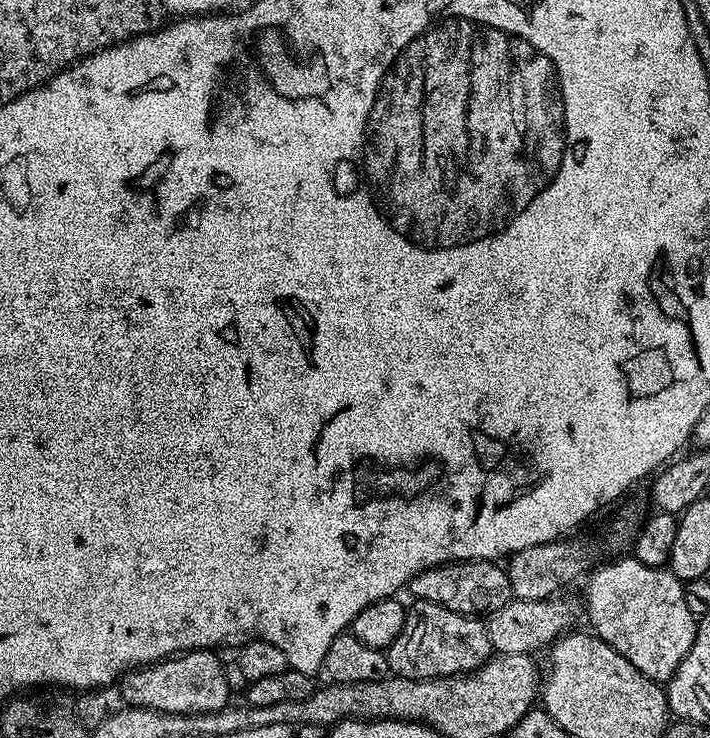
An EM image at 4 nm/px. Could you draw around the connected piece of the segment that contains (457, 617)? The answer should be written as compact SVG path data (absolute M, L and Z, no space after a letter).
M417 600L408 608L402 634L394 638L386 655L389 673L415 680L433 680L439 676L474 672L489 660L493 652L487 627L479 619L446 610L446 606L434 602Z

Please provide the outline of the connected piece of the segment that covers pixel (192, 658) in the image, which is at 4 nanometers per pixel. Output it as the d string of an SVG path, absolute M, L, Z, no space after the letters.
M197 650L182 652L178 656L170 656L167 660L160 660L157 664L145 664L132 668L124 673L118 681L120 696L125 705L134 708L153 708L170 714L194 714L195 712L213 712L229 707L230 689L224 673L225 661L219 660L217 653L212 650Z

